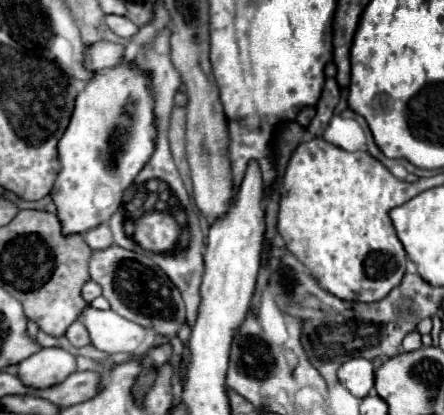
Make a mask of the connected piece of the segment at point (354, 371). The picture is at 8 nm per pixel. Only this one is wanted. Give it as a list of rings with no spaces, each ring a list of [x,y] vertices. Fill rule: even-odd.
[[[352,358],[344,362],[338,370],[338,380],[346,386],[356,398],[364,398],[374,388],[374,366],[370,360]]]

